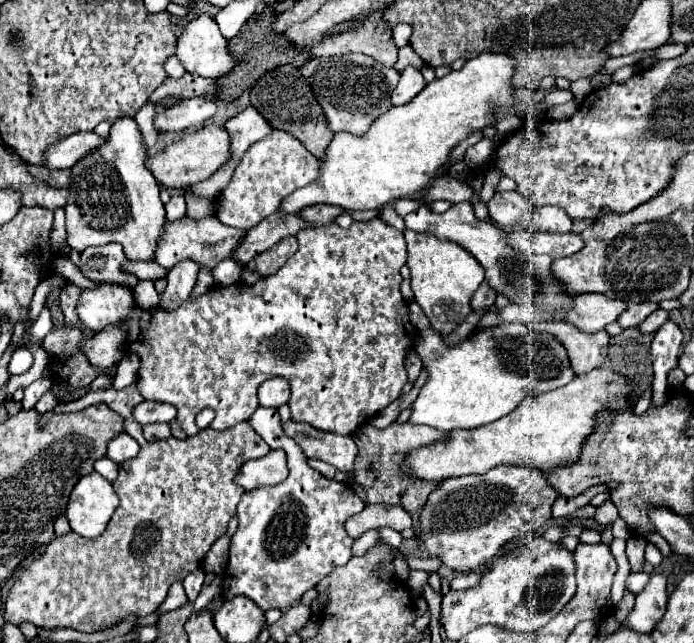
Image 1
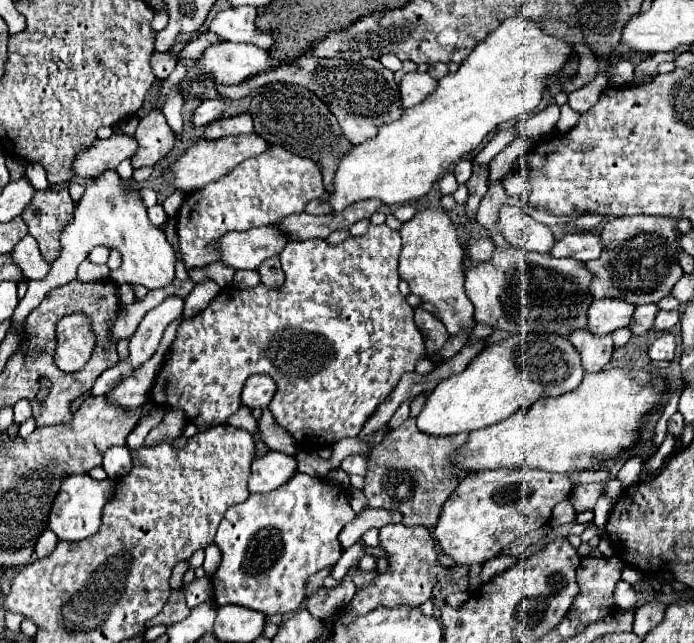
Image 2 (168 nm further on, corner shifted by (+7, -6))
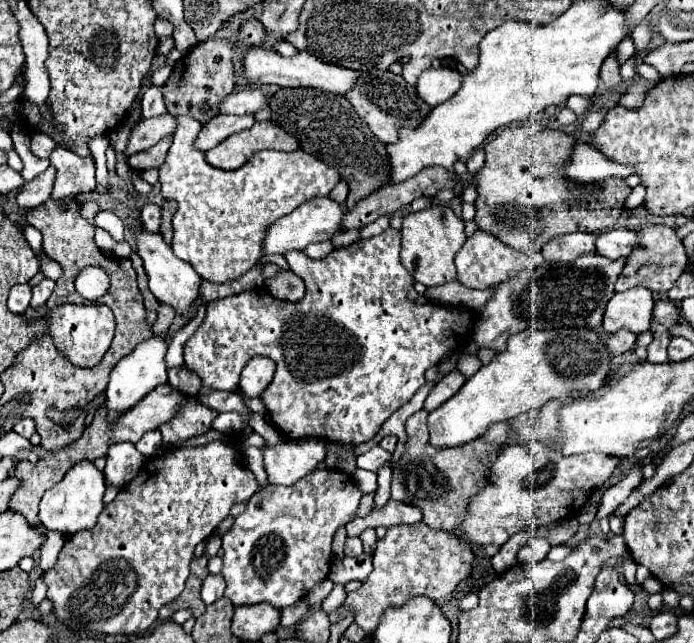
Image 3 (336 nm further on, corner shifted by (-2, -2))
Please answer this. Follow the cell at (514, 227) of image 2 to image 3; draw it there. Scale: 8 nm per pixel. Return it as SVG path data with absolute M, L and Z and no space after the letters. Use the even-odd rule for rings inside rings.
M567 233L553 237L543 245L545 261L563 261L571 263L583 253L595 253L595 235L591 233Z

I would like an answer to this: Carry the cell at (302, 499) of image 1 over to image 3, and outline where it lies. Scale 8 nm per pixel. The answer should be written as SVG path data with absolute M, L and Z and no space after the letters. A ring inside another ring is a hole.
M315 469L295 485L265 485L249 501L247 509L235 517L233 527L223 535L223 577L227 581L225 597L235 605L269 603L277 609L295 605L305 593L329 575L331 541L339 527L355 519L363 493L353 477L337 469Z

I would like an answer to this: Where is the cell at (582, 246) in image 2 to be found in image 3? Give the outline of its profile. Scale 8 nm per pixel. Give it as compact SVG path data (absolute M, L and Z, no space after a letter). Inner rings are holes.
M611 229L597 233L597 243L595 243L597 253L607 259L627 257L635 245L637 245L637 237L635 231L631 229Z

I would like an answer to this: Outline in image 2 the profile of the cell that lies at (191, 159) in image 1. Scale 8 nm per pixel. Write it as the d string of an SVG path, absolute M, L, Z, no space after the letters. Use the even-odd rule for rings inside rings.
M256 133L250 135L230 135L230 137L220 137L216 141L204 141L198 139L174 165L172 171L166 173L166 181L170 185L174 185L180 191L194 191L196 187L204 187L216 179L220 179L222 175L228 175L238 163L242 163L248 157L256 157L260 153L264 153L270 145Z

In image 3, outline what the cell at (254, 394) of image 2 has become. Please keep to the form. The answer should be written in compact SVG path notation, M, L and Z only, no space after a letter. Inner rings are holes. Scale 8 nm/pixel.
M253 357L241 373L241 391L247 397L261 397L261 393L271 385L275 375L275 363L267 357Z

